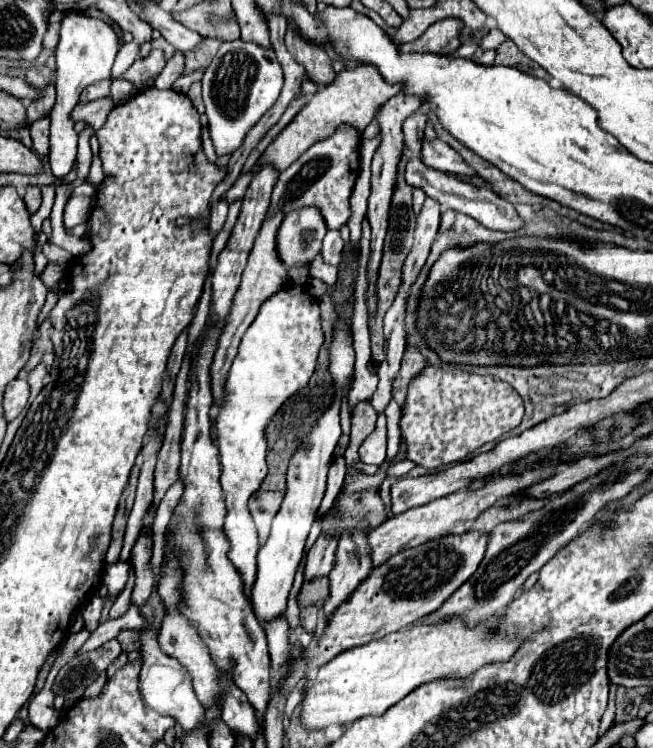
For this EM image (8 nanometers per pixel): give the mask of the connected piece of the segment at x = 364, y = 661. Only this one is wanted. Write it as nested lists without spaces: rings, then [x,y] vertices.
[[[501,613],[473,629],[469,629],[457,617],[437,625],[415,623],[381,639],[373,639],[365,645],[343,651],[319,667],[313,681],[305,681],[299,715],[301,725],[309,731],[325,729],[333,723],[349,725],[359,717],[385,713],[415,687],[429,683],[429,679],[467,677],[485,663],[507,661],[515,653],[517,643],[491,635],[491,629],[497,625],[499,617]]]

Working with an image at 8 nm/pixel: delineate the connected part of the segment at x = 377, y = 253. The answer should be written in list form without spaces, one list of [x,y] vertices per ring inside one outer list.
[[[393,95],[389,101],[385,101],[375,115],[375,121],[379,123],[379,133],[381,133],[381,143],[373,155],[373,163],[371,163],[371,197],[369,197],[369,209],[367,209],[367,217],[373,229],[371,235],[371,255],[367,261],[367,293],[365,293],[365,303],[369,309],[369,317],[373,317],[373,311],[377,311],[377,275],[379,275],[379,263],[381,263],[381,251],[383,251],[383,239],[385,239],[385,231],[387,231],[387,217],[389,217],[389,203],[391,203],[391,195],[393,195],[393,187],[395,187],[395,177],[397,177],[397,163],[399,157],[403,153],[405,141],[403,141],[403,121],[413,115],[419,107],[421,107],[421,99],[417,97],[409,97],[409,95]]]

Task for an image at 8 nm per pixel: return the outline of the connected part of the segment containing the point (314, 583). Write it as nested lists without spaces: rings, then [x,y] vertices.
[[[317,577],[311,581],[303,581],[299,595],[297,595],[297,603],[301,609],[317,607],[317,605],[323,605],[327,597],[329,597],[329,579]]]

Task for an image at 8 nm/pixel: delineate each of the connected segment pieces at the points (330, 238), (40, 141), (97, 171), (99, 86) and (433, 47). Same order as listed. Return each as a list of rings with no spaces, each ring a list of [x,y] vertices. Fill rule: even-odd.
[[[333,229],[327,231],[327,235],[325,235],[325,239],[323,239],[323,249],[321,249],[323,259],[325,259],[327,263],[331,263],[331,265],[339,265],[341,249],[343,249],[343,239],[341,239],[339,231],[333,231]]]
[[[43,115],[41,119],[31,123],[31,139],[33,139],[33,151],[43,155],[49,153],[49,115]]]
[[[93,156],[90,172],[87,177],[88,183],[92,185],[98,185],[103,181],[104,173],[102,169],[102,163],[99,156]]]
[[[105,79],[105,81],[99,81],[99,83],[93,83],[89,85],[83,93],[81,93],[81,103],[87,103],[87,101],[93,101],[93,99],[101,99],[101,97],[107,97],[109,95],[109,85],[111,85],[111,79]]]
[[[443,19],[433,23],[419,39],[403,43],[401,51],[431,51],[441,55],[451,55],[461,45],[461,29],[465,23],[461,19]]]

